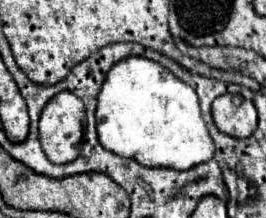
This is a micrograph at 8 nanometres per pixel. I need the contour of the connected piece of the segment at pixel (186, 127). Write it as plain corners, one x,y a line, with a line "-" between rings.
127,56
111,66
97,96
95,116
99,142
143,166
187,170
211,160
215,154
197,92
171,70
145,56

